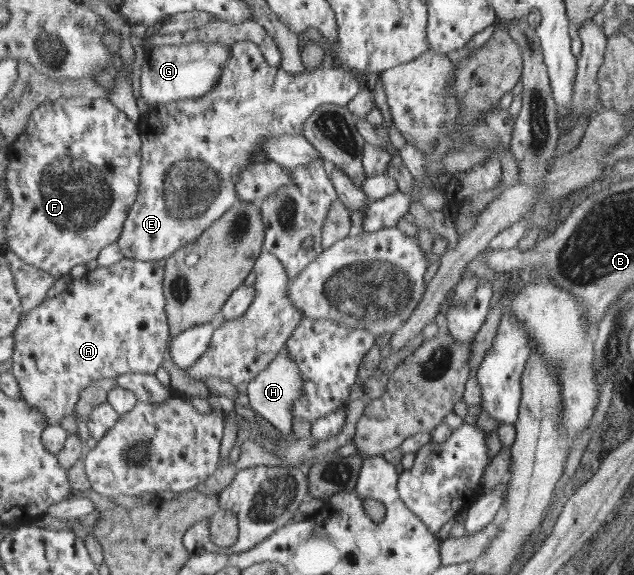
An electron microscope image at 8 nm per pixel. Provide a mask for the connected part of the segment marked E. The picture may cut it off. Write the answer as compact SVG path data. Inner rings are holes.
M251 40L236 41L232 43L232 48L233 51L231 51L231 57L229 57L229 61L227 61L227 65L225 65L223 76L211 93L197 99L177 101L167 107L156 106L152 108L152 111L142 112L143 119L139 122L143 145L140 190L138 200L135 201L135 204L131 207L129 216L127 217L127 222L122 232L122 238L118 240L125 258L137 259L140 261L165 261L185 245L197 241L198 238L206 232L207 228L210 228L214 222L217 222L227 210L231 209L232 206L238 202L237 181L239 181L239 175L241 175L243 169L247 169L251 163L255 163L252 161L253 152L261 151L261 143L263 143L265 139L269 139L269 137L273 137L273 135L303 135L303 123L311 117L317 108L324 104L347 106L363 87L361 77L358 77L358 75L354 77L353 74L351 74L351 70L343 70L343 68L335 64L325 64L322 67L315 68L311 73L303 72L297 75L287 74L283 68L279 68L279 72L275 74L275 79L273 79L271 72L269 72L269 62L267 62L261 48L259 48L255 42L251 42Z

